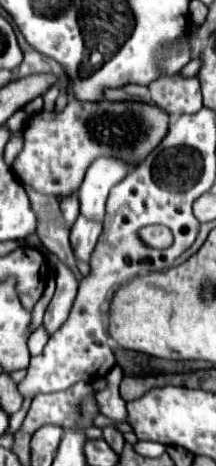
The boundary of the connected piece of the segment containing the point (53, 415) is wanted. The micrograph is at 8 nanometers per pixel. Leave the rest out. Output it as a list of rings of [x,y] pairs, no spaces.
[[[78,383],[66,391],[34,397],[28,415],[22,423],[22,431],[32,435],[42,425],[60,425],[64,429],[70,429],[72,425],[78,423],[80,401],[88,397],[90,391],[92,387],[88,383]]]

